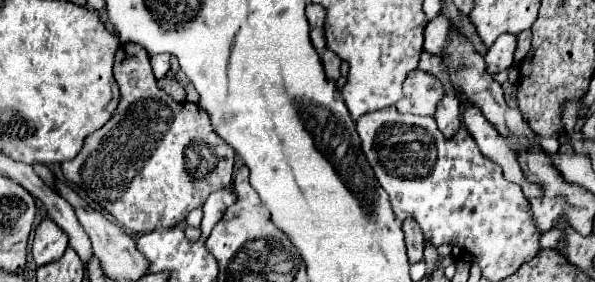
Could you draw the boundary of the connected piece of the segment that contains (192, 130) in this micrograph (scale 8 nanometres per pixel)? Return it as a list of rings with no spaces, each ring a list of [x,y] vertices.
[[[122,45],[116,51],[114,79],[122,95],[114,117],[86,139],[74,159],[62,163],[62,173],[130,233],[178,227],[212,191],[232,187],[234,149],[212,131],[200,105],[178,103],[156,87],[142,47]]]

